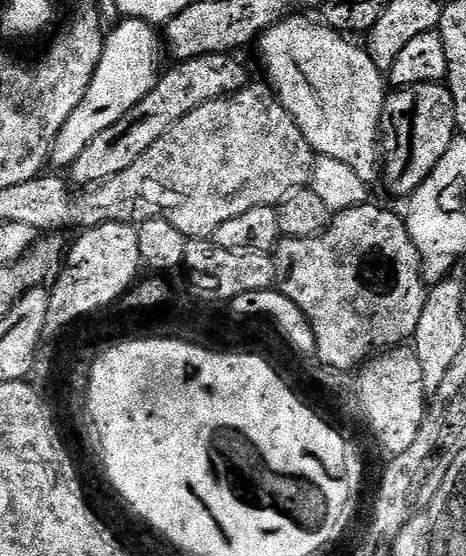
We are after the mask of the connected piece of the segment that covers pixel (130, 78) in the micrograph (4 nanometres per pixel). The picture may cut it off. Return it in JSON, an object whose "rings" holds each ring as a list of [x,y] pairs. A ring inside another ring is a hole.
{"rings":[[[124,18],[119,22],[121,24],[113,32],[111,29],[107,33],[104,49],[100,52],[100,61],[94,70],[94,78],[86,90],[86,98],[82,98],[82,102],[76,105],[74,114],[70,114],[70,118],[66,118],[62,130],[58,130],[56,141],[52,144],[51,167],[71,169],[78,154],[82,154],[82,150],[86,150],[86,146],[90,142],[94,142],[94,138],[98,138],[98,134],[102,134],[102,130],[106,130],[106,126],[114,126],[114,122],[118,122],[131,108],[138,106],[138,102],[142,102],[142,98],[146,98],[146,94],[150,94],[150,90],[156,85],[158,79],[156,55],[162,52],[161,37],[160,40],[156,37],[157,29],[144,20]]]}

